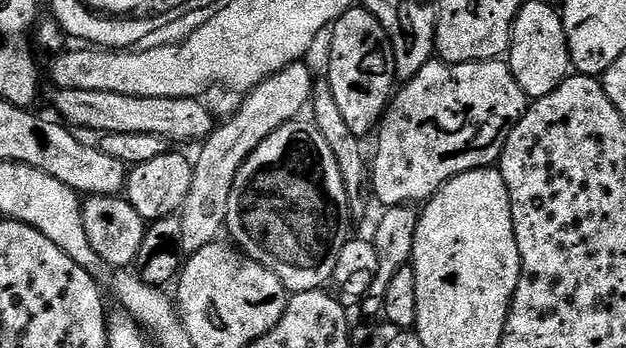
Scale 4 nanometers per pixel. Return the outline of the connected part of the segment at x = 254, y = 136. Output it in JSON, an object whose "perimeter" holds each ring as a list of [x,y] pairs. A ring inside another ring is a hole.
{"perimeter":[[[298,62],[271,74],[259,86],[244,93],[237,113],[226,124],[212,129],[200,145],[201,153],[192,161],[191,190],[183,202],[180,218],[180,242],[178,247],[184,255],[197,253],[209,244],[218,243],[220,232],[226,231],[227,206],[231,202],[231,186],[243,166],[243,162],[275,130],[294,123],[301,111],[310,107],[313,99],[314,73],[309,73],[308,63]]]}

